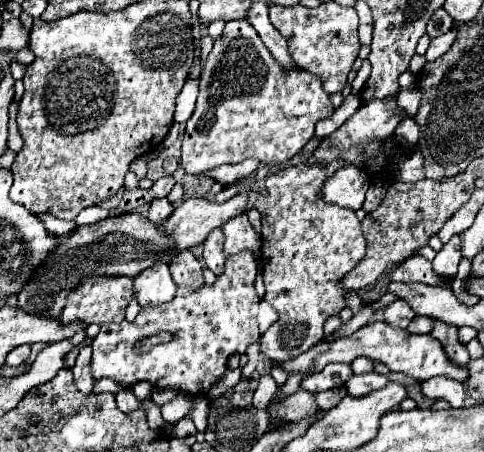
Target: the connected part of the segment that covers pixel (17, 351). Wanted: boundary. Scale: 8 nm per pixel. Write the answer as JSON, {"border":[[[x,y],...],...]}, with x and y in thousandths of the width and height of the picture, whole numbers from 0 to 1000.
{"border":[[[35,765],[19,779],[14,788],[14,805],[19,810],[43,810],[60,796],[60,783],[64,783],[64,765]]]}

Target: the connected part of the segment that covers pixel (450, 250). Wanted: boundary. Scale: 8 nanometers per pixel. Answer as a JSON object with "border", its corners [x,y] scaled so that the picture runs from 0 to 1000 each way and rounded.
{"border":[[[940,522],[932,527],[932,535],[915,544],[911,558],[903,558],[895,575],[895,597],[911,619],[936,619],[948,580],[952,580],[952,549],[948,549],[948,522]]]}

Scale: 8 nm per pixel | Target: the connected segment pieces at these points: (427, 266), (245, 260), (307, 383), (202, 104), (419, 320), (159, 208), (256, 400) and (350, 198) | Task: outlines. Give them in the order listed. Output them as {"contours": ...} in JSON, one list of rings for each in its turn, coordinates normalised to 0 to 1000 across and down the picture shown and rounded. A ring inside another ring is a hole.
{"contours":[[[[870,562],[849,571],[849,580],[833,580],[808,611],[808,624],[870,624],[882,633],[903,633],[903,615],[890,597],[890,580]]],[[[486,562],[465,580],[461,611],[448,611],[440,633],[419,633],[415,642],[382,642],[366,633],[366,655],[320,681],[295,681],[279,712],[213,717],[209,735],[192,752],[188,819],[196,836],[229,836],[254,854],[275,854],[304,841],[320,858],[366,854],[386,872],[428,867],[461,823],[469,819],[469,792],[486,779],[506,779],[510,765],[535,752],[531,726],[531,677],[535,655],[527,646],[531,584],[519,562]],[[345,730],[357,739],[349,761],[316,765],[304,783],[283,783],[275,774],[279,757],[312,735]]],[[[676,805],[659,827],[643,827],[626,836],[622,858],[638,867],[671,867],[671,863],[709,854],[725,827],[729,819],[721,805]]],[[[477,44],[415,155],[407,239],[378,301],[374,367],[386,385],[415,385],[510,350],[535,350],[543,363],[593,358],[638,314],[655,265],[688,243],[655,164],[576,146],[510,44]]],[[[857,699],[857,708],[849,712],[845,730],[849,735],[866,735],[866,739],[882,739],[890,735],[899,721],[899,708],[895,704],[882,704],[882,699]]],[[[329,438],[329,442],[316,442],[312,447],[312,460],[308,460],[308,482],[312,491],[320,496],[337,496],[357,469],[357,456],[349,451],[345,438]]],[[[539,832],[535,836],[535,858],[527,863],[527,876],[523,876],[523,898],[548,907],[560,894],[568,867],[572,867],[568,841],[560,832]]],[[[713,367],[667,412],[667,442],[725,465],[742,465],[762,416],[762,389],[742,367]]]]}

